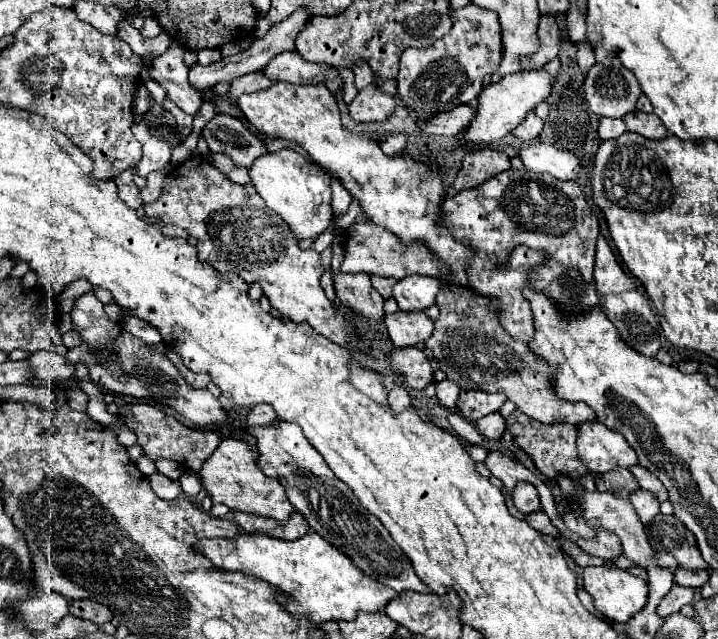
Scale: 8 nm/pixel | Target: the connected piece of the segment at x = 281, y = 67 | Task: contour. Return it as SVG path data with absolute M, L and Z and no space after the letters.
M281 53L269 61L263 73L271 81L287 81L293 85L309 85L323 83L335 97L343 93L343 77L337 67L317 65L305 61L299 53Z

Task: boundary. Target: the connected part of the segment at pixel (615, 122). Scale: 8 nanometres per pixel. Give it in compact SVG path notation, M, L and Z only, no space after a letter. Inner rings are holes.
M601 117L601 125L599 125L599 137L601 139L617 139L625 131L627 129L625 129L623 119L607 119L607 117Z

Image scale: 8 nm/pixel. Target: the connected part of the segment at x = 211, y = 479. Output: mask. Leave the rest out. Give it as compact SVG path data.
M223 437L223 441L217 445L213 455L205 461L201 471L197 473L203 489L211 495L213 503L223 503L231 511L245 511L255 513L263 517L271 517L277 521L289 519L289 515L295 511L295 507L289 503L283 485L267 477L259 465L257 465L257 449L251 449L245 445L245 441L235 437Z

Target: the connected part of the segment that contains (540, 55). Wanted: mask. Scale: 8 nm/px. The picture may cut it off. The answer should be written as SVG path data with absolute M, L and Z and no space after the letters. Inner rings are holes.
M541 15L539 19L539 41L541 41L541 49L531 59L521 61L525 69L539 69L559 53L561 31L559 31L559 25L549 15Z

